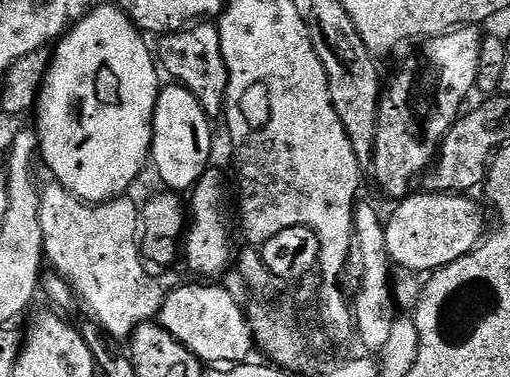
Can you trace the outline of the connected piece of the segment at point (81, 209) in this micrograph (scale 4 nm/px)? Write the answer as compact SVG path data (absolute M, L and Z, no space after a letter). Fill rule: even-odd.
M56 183L47 184L41 191L41 210L39 211L39 223L43 223L43 243L45 244L43 253L51 264L52 272L60 275L64 281L68 281L69 286L73 288L74 294L79 298L80 304L85 305L93 312L93 317L106 329L104 332L113 339L128 339L135 331L137 325L143 324L145 321L152 321L160 314L161 304L165 302L165 295L167 292L166 286L161 286L147 270L147 262L141 253L141 243L139 240L139 205L133 201L129 201L128 196L118 197L115 201L107 201L103 205L92 205L84 201L80 201L78 197L68 193L67 190L61 185Z

